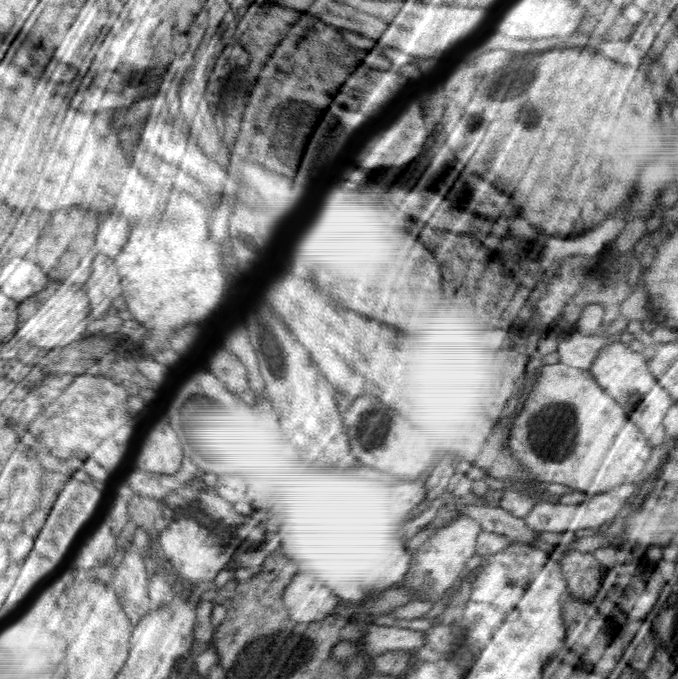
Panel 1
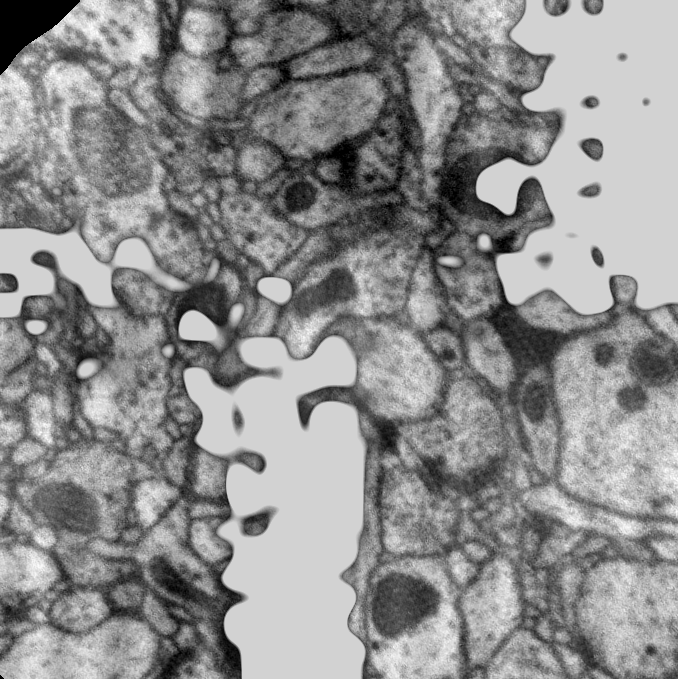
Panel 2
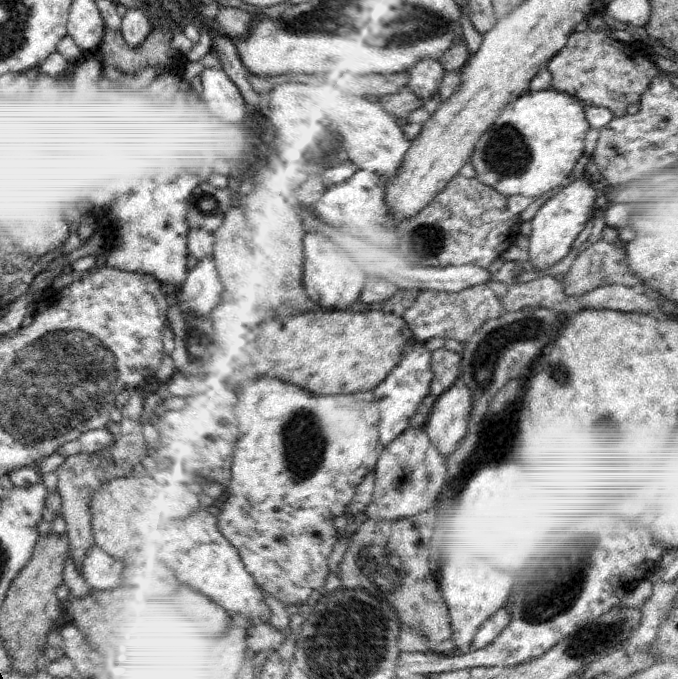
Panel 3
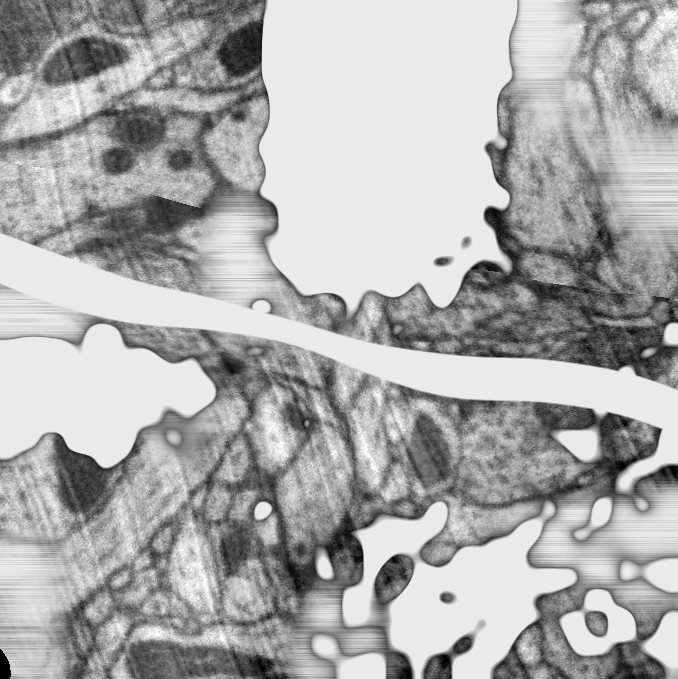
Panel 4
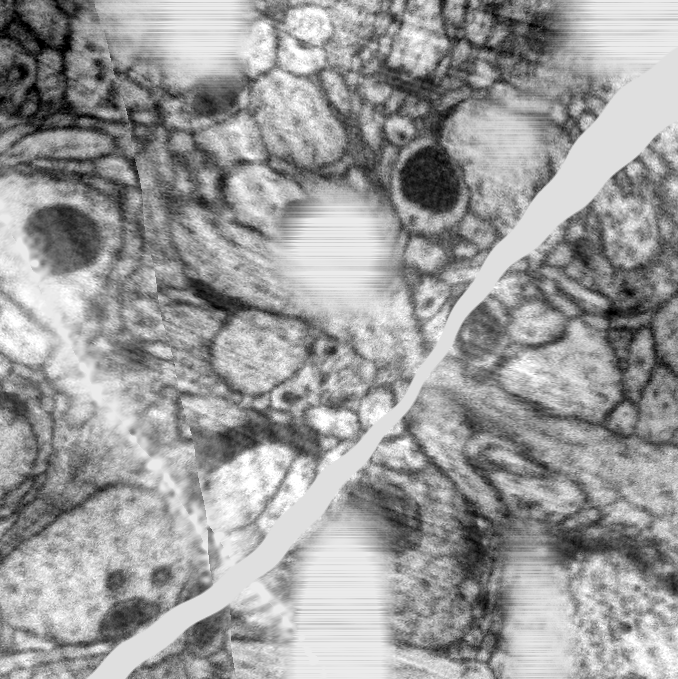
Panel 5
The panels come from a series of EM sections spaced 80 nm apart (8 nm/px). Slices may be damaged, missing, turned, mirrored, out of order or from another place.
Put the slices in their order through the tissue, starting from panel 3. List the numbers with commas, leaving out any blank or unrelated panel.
3, 4, 2, 1, 5

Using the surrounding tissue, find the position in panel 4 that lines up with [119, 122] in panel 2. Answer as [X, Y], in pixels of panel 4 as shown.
[635, 341]

